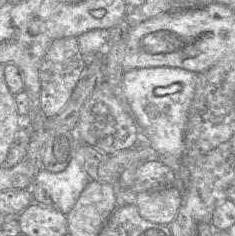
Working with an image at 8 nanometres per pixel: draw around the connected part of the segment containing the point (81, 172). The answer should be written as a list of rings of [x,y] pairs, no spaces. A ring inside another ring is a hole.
[[[78,147],[65,170],[52,173],[42,168],[34,178],[33,185],[42,187],[55,207],[65,216],[72,210],[80,194],[90,182],[83,165],[83,152]]]

